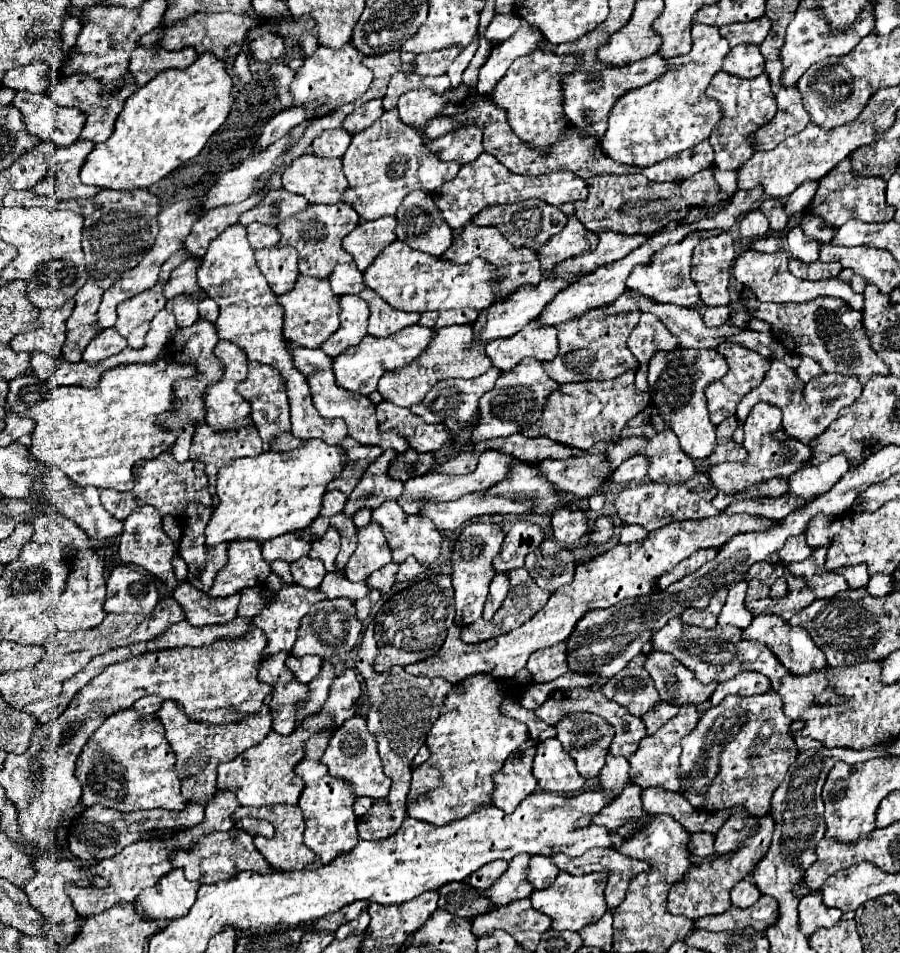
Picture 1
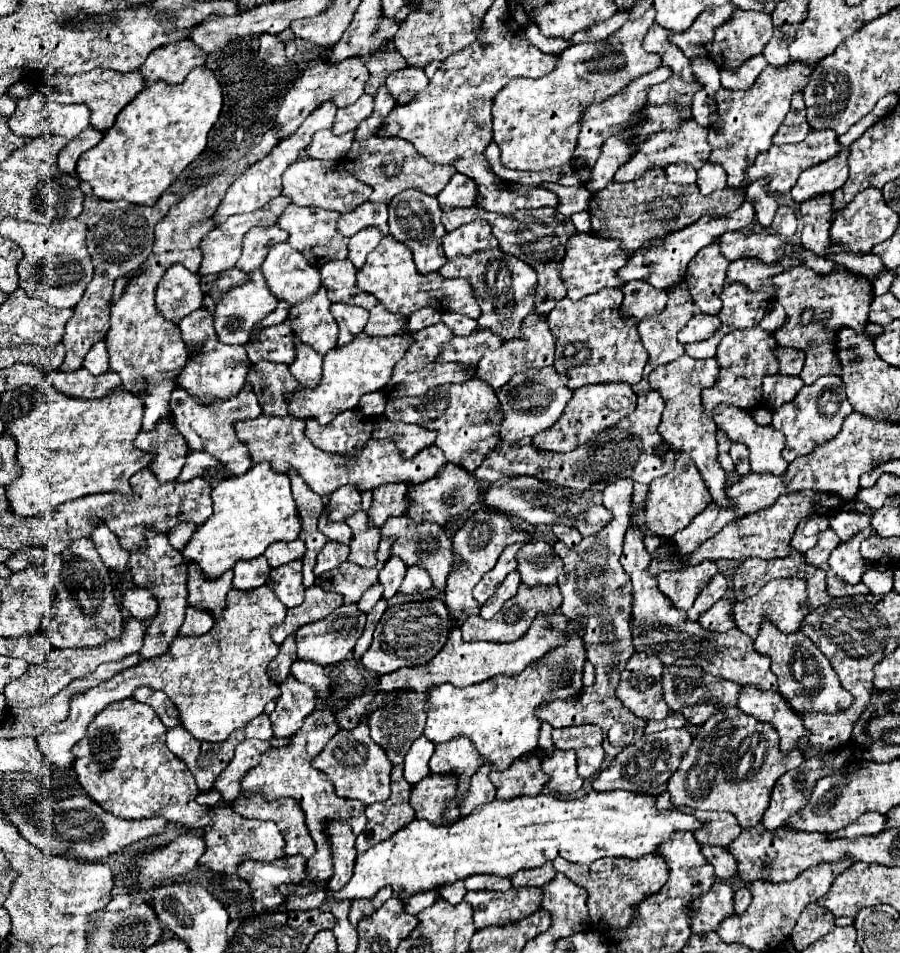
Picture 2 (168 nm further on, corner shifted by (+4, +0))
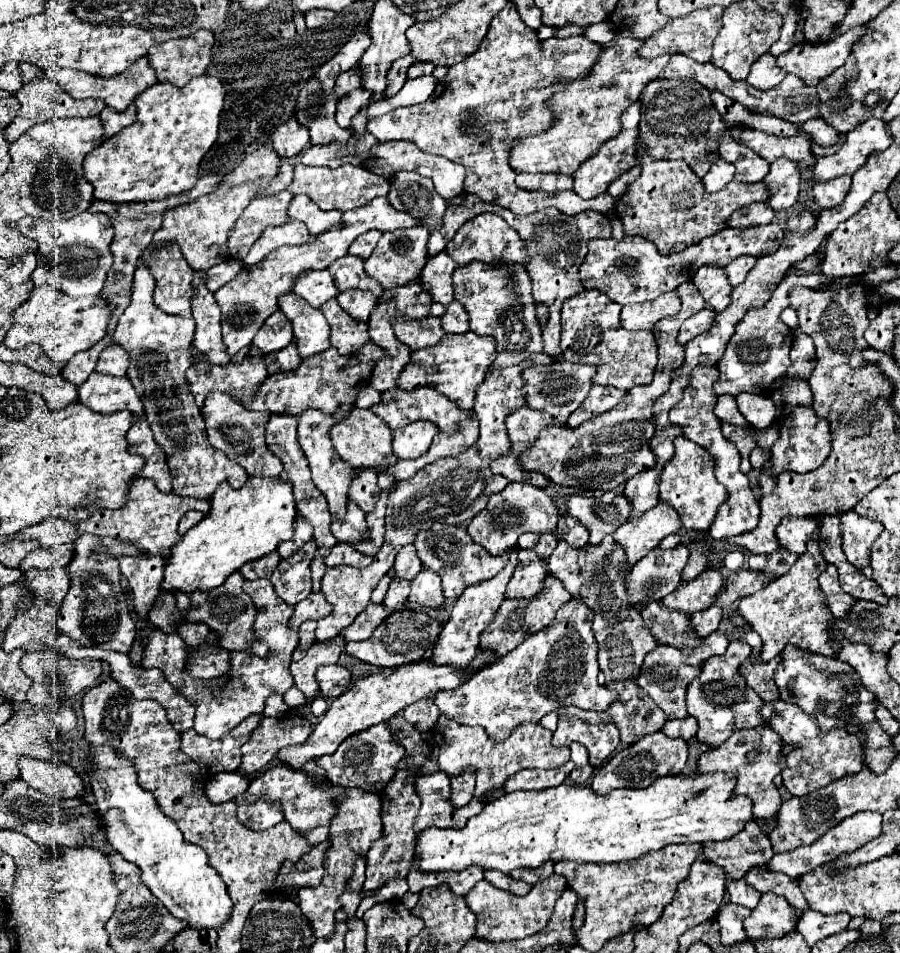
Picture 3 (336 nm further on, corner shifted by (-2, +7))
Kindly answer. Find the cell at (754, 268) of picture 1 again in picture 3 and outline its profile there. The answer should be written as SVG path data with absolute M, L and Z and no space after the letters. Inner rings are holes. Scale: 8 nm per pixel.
M740 257L740 259L734 259L728 267L726 267L726 273L728 273L728 281L732 287L740 285L744 279L746 279L746 273L754 267L756 259L752 257Z

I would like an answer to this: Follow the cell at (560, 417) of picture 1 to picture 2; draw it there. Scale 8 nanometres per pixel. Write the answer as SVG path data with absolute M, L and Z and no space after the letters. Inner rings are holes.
M582 386L574 390L574 396L566 410L562 412L562 418L542 434L536 434L534 446L538 450L550 450L550 452L570 452L578 446L584 446L584 442L596 438L602 430L616 426L622 418L626 418L636 408L636 398L630 386Z

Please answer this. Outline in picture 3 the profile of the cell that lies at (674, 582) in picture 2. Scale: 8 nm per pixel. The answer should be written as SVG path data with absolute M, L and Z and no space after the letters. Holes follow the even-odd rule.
M712 569L702 571L696 579L690 579L688 583L680 581L676 591L672 595L666 595L662 599L662 605L668 609L678 609L684 613L694 613L700 609L710 607L712 597L720 591L724 579L722 579L722 569Z

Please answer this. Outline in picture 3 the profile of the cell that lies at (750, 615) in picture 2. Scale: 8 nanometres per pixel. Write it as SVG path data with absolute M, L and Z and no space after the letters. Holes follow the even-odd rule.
M816 533L810 539L806 549L806 551L812 551L812 557L802 555L786 575L768 583L768 587L740 599L740 605L738 605L740 615L750 623L750 627L760 635L764 643L764 649L760 653L762 657L776 657L778 653L782 653L786 643L808 649L812 653L834 657L834 651L830 647L830 635L828 635L832 613L826 607L826 597L818 585L818 575L826 569L826 561L818 547L818 537L820 535ZM746 611L754 617L746 617Z

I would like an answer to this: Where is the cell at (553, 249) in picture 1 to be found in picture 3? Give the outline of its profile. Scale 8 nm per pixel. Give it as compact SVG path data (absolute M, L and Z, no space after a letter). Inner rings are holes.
M768 223L764 227L748 227L748 229L726 227L724 231L718 231L716 235L702 239L692 247L686 247L676 255L660 255L654 243L648 243L648 239L638 235L634 237L626 235L620 241L592 239L592 243L588 243L588 253L578 269L578 275L584 289L600 289L604 291L604 295L608 295L612 301L620 305L638 303L638 301L642 303L656 299L666 291L676 289L684 281L690 281L700 265L726 267L730 261L734 261L740 255L754 255L754 257L768 255L774 253L782 241L784 241L784 231L776 223Z

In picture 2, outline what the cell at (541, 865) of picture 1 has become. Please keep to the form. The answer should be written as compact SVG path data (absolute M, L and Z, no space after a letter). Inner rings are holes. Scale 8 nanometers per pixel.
M546 862L546 866L540 866L538 870L526 870L522 874L514 874L514 878L510 878L510 880L512 880L512 886L516 890L520 890L520 888L526 888L526 886L544 886L554 876L556 876L556 872L554 872L552 864Z

